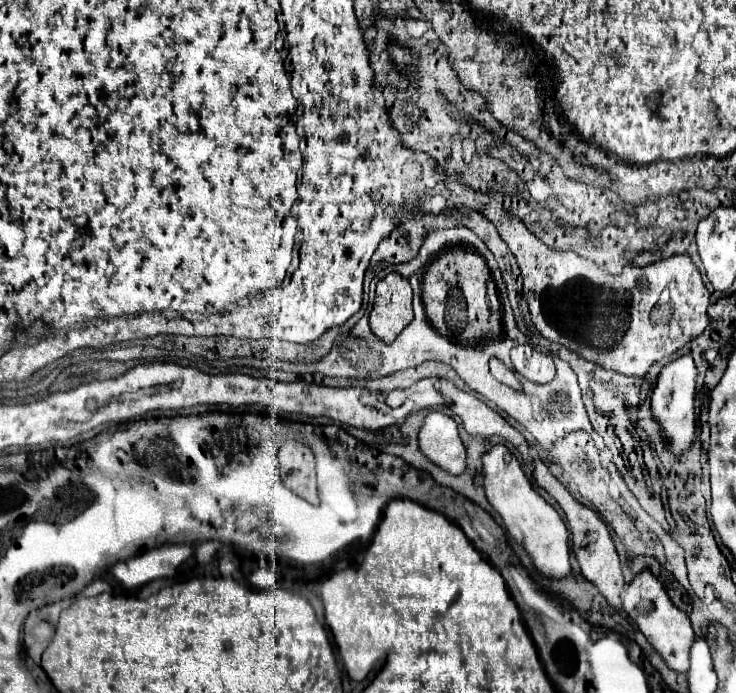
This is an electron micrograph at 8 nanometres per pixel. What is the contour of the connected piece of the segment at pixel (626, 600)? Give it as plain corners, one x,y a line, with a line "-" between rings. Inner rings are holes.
643,570
627,584
621,600
623,600
625,612
635,620
637,628
643,632
643,636
649,640
649,644
663,656
667,666
677,672
687,672
689,670
687,668
689,666
689,660
687,660
689,644
693,642
695,632
691,628
687,614
669,600
663,584
649,570

